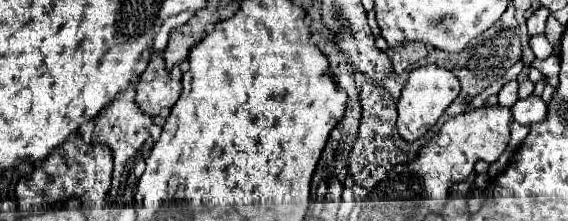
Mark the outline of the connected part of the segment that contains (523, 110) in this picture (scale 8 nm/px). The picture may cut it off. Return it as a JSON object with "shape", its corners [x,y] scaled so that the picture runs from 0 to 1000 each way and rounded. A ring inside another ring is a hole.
{"shape":[[[928,439],[921,457],[910,457],[903,484],[900,484],[900,511],[903,511],[903,538],[917,566],[928,566],[935,575],[938,557],[952,557],[963,520],[963,475],[952,457],[952,439]]]}

